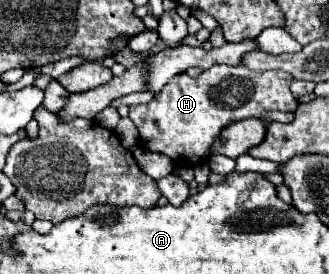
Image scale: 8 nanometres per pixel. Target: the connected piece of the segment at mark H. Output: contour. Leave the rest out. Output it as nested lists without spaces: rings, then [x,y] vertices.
[[[213,65],[197,79],[185,73],[175,75],[149,105],[131,105],[129,117],[141,133],[141,145],[147,151],[167,155],[177,167],[193,167],[211,155],[215,135],[227,123],[259,117],[263,111],[295,111],[297,101],[289,91],[293,77],[285,71],[249,71],[245,65]]]

